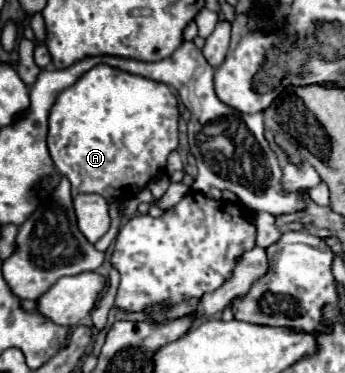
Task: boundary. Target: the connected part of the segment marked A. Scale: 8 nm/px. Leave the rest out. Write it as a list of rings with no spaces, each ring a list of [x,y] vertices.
[[[96,64],[84,76],[80,76],[80,80],[76,84],[72,84],[66,90],[62,90],[58,94],[52,110],[50,110],[50,116],[48,116],[48,152],[50,152],[50,158],[52,158],[54,166],[60,170],[60,174],[70,180],[70,184],[72,184],[72,196],[94,192],[94,194],[104,196],[108,202],[112,202],[112,200],[124,202],[124,200],[136,196],[152,178],[156,178],[158,174],[162,174],[162,170],[166,166],[168,154],[172,150],[176,150],[176,148],[178,148],[178,102],[176,102],[174,92],[170,90],[170,86],[162,84],[162,82],[148,80],[144,76],[136,76],[136,74],[124,72],[124,70],[108,66],[108,64]]]

